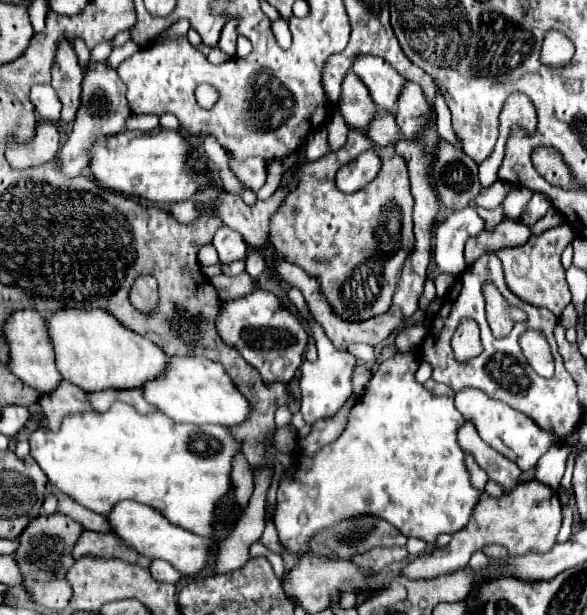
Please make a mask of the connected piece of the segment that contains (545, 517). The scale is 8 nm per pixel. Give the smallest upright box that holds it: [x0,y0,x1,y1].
[400,480,562,580]

